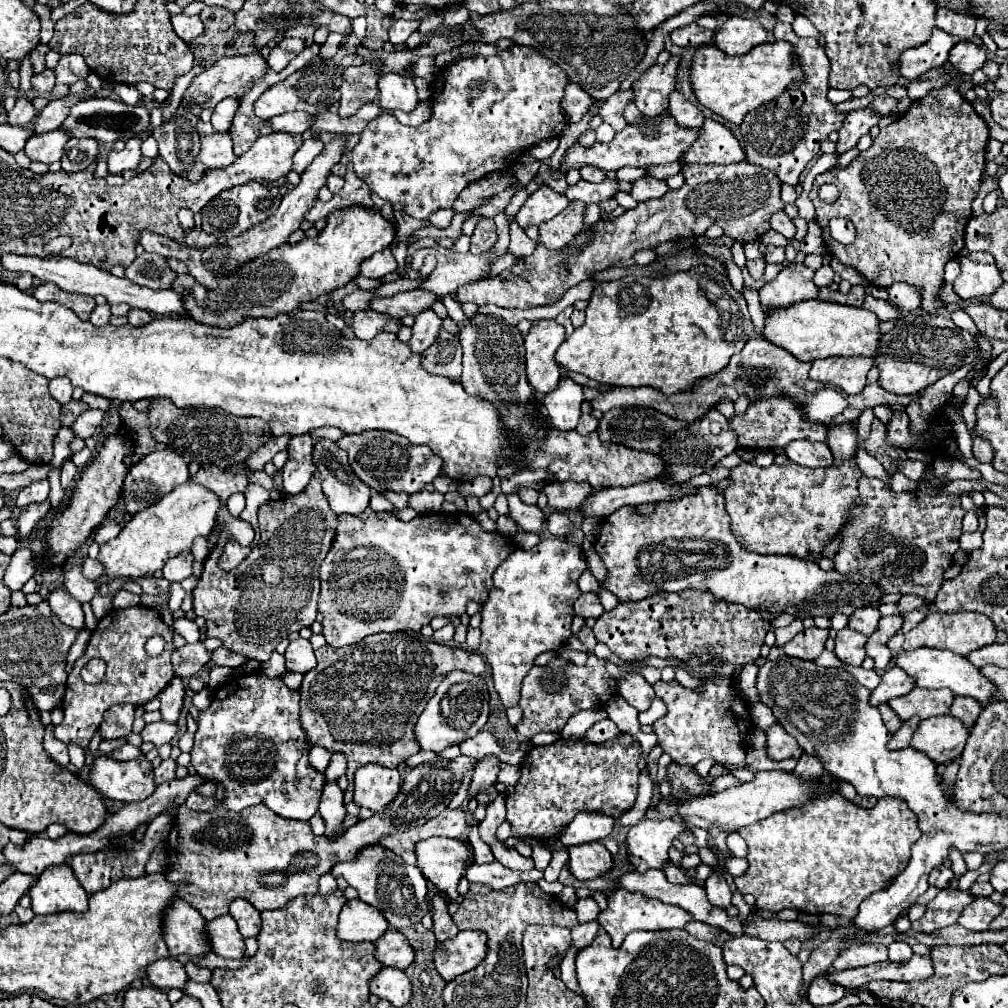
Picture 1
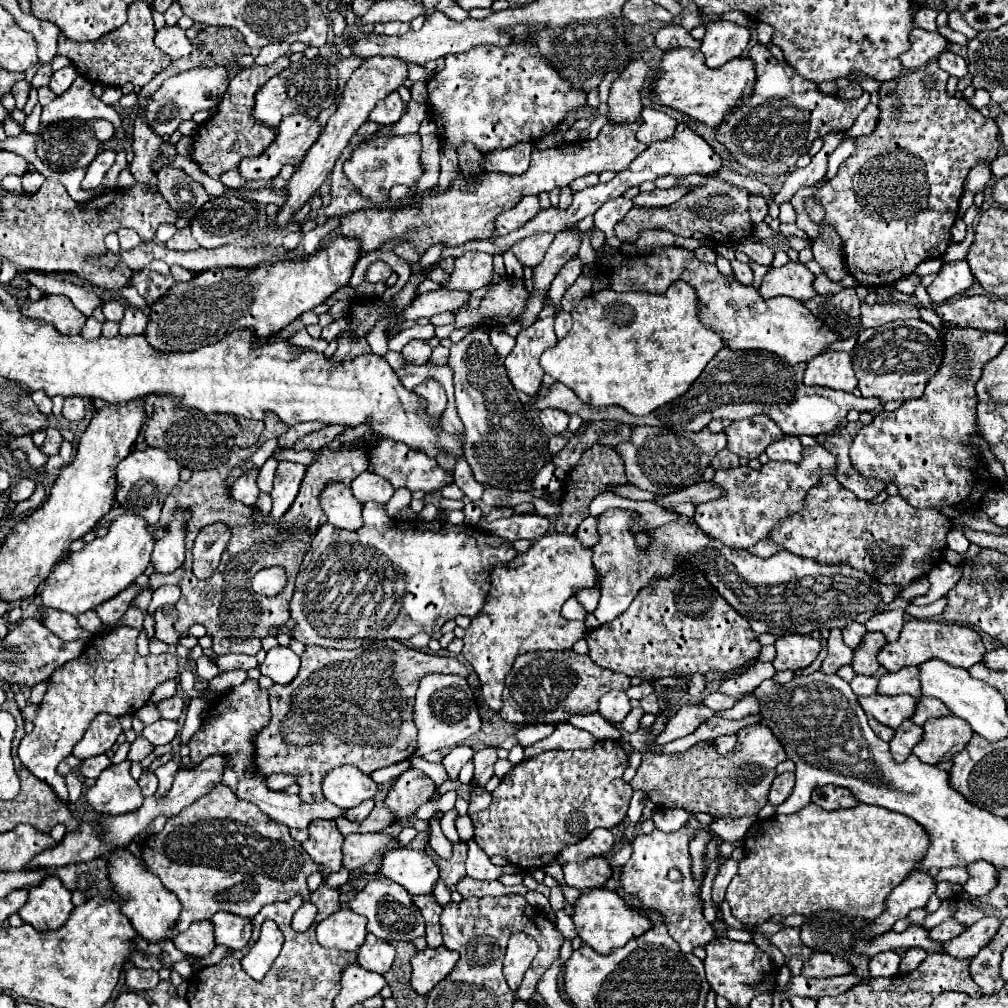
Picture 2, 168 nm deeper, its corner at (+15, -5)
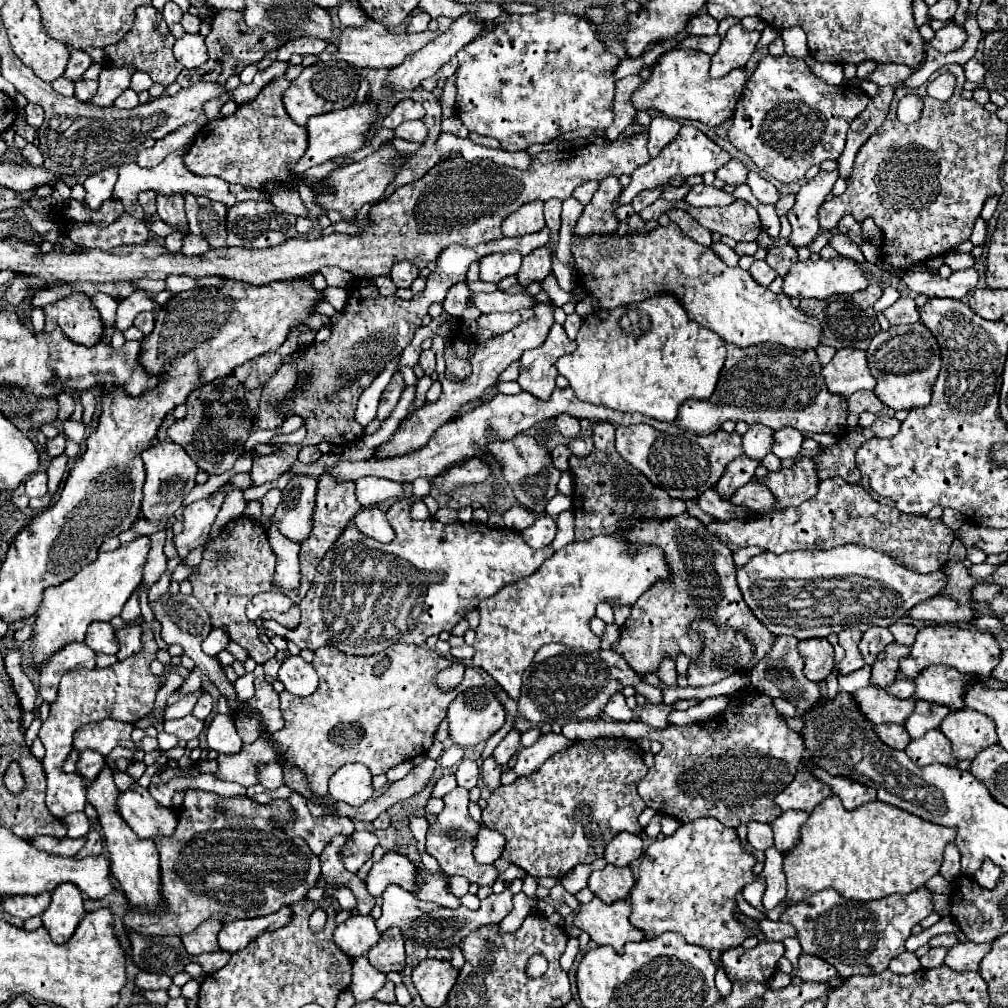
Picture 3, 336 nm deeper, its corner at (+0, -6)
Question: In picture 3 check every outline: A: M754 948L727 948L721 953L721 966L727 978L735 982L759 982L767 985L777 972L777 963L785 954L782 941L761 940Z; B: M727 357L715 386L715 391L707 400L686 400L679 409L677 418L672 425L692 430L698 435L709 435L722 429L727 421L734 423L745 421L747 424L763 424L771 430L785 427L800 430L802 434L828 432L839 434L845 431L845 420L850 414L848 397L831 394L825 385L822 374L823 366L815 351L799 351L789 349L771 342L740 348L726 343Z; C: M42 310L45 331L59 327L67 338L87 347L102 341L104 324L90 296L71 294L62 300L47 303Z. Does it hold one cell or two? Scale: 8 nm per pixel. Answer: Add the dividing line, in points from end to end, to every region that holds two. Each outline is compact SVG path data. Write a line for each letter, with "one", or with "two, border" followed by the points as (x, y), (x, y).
A: one
B: one
C: one

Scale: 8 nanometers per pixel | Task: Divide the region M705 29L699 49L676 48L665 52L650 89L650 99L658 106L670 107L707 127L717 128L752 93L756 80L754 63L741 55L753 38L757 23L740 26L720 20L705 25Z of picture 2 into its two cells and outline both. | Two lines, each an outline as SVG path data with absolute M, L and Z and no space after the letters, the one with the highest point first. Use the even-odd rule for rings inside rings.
M720 20L705 25L705 29L699 51L704 55L706 66L715 69L741 57L753 38L757 23L750 22L749 25L740 26L734 22Z
M671 49L665 52L659 66L657 78L650 89L652 103L685 113L713 128L719 127L738 104L750 97L756 80L754 63L749 57L737 57L712 69L704 63L704 55L699 49Z

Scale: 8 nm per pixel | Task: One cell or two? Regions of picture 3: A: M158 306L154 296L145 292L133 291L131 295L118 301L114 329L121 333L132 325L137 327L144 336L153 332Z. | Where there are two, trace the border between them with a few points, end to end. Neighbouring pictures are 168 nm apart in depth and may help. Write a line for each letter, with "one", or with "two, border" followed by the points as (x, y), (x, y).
A: two, border (154, 311), (146, 310), (139, 313), (134, 318), (133, 324)

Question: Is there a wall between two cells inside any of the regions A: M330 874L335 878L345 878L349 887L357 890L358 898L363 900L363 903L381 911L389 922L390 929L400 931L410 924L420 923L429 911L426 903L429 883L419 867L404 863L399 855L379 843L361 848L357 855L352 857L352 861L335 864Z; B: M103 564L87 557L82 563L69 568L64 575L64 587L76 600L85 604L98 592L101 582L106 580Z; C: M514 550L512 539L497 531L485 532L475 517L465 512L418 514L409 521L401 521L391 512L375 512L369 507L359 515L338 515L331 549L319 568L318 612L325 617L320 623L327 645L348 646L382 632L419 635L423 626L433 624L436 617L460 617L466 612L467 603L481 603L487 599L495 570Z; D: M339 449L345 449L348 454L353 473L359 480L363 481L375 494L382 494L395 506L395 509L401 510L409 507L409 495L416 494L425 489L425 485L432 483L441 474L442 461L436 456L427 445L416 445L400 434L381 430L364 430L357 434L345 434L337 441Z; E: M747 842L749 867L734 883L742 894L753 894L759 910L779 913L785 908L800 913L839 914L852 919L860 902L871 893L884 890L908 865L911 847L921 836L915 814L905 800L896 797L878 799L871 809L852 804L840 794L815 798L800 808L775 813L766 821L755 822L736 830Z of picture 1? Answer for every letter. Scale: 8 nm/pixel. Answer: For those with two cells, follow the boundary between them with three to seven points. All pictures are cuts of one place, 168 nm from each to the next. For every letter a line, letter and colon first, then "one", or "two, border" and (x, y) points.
A: one
B: two, border (82, 563), (80, 566), (81, 573), (87, 579), (100, 582)
C: one
D: two, border (381, 493), (392, 490), (397, 492), (405, 491), (409, 494)
E: one

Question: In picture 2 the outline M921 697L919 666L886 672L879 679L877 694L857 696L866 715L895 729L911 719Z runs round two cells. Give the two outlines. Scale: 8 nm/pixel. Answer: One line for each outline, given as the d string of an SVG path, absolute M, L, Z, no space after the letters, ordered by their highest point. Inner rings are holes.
M906 666L895 673L886 672L879 679L877 694L888 696L908 694L919 699L921 697L919 666Z
M874 694L857 696L857 699L867 716L895 730L903 721L912 718L916 703L919 701L908 694L896 696Z

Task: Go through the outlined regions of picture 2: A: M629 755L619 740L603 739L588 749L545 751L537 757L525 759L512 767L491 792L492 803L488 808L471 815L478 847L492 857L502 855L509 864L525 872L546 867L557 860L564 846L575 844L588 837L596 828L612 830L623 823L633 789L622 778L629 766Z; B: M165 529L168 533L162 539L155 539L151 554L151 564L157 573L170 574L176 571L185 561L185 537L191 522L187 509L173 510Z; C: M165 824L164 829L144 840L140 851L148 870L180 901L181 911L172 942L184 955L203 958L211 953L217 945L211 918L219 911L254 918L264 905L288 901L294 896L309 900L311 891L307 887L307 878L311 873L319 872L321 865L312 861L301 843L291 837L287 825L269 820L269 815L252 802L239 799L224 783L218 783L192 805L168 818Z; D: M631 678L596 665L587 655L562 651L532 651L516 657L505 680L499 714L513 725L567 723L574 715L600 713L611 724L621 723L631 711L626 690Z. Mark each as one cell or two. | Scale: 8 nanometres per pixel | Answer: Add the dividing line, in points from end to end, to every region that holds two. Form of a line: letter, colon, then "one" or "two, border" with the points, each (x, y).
A: one
B: one
C: two, border (210, 920), (196, 920), (182, 932), (174, 934)
D: two, border (625, 691), (614, 689), (606, 692), (597, 701), (597, 712)

